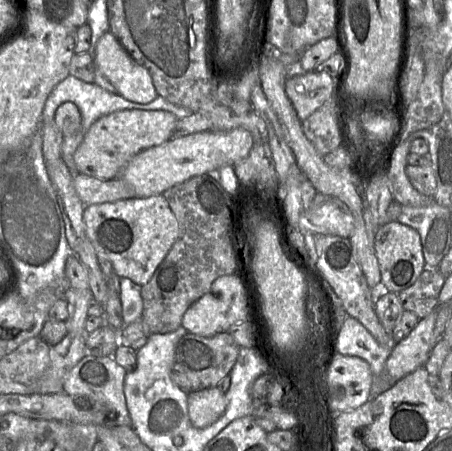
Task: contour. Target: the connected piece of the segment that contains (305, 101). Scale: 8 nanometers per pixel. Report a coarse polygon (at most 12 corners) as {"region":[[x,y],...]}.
{"region":[[292,73],[285,92],[301,121],[331,97],[336,80]]}

